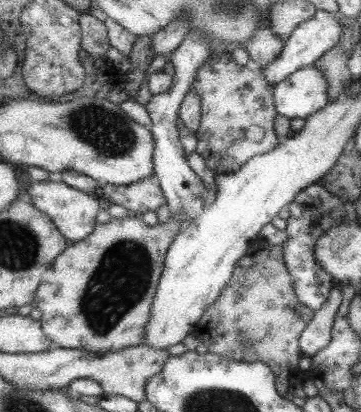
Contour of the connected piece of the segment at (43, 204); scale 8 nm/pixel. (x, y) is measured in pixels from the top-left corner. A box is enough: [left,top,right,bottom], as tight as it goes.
[28,181,98,242]

